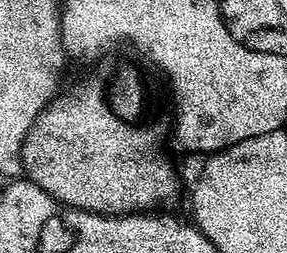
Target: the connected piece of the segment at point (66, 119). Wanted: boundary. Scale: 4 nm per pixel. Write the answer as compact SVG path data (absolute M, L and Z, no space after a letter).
M83 84L79 92L65 92L56 95L55 99L41 110L25 138L21 158L26 179L41 186L41 190L48 192L60 204L86 212L146 212L158 209L158 204L167 204L178 198L179 176L175 173L174 166L161 153L155 152L155 143L158 142L159 136L153 129L138 128L138 123L118 118L102 120L101 117L95 116L99 107L105 104L104 97L103 100L99 97L99 88L95 84Z

